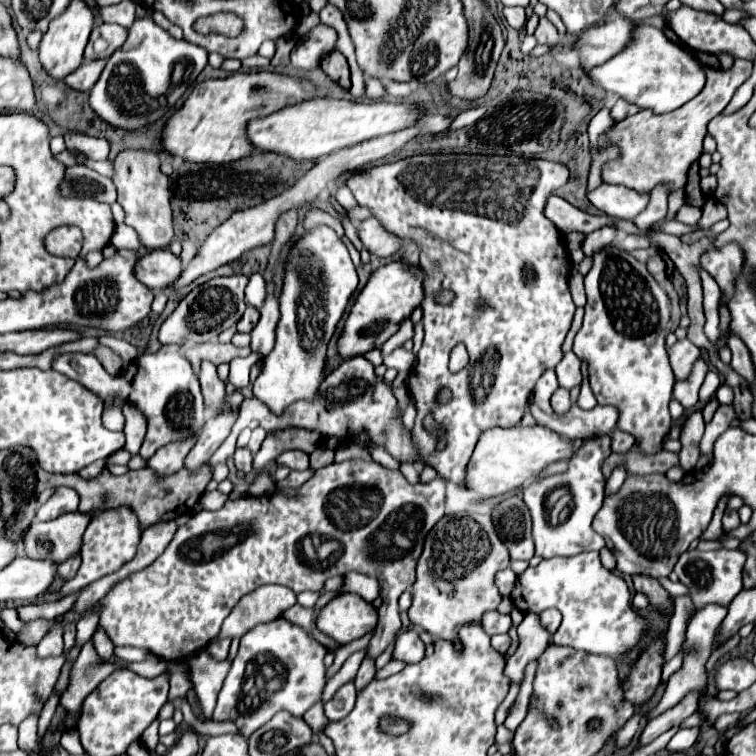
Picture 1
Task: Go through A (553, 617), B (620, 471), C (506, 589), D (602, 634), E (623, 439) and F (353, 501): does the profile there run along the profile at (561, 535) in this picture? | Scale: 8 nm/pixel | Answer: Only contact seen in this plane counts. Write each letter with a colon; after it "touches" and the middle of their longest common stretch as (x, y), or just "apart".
A: apart
B: touches (604, 487)
C: apart
D: touches (571, 556)
E: touches (610, 442)
F: apart

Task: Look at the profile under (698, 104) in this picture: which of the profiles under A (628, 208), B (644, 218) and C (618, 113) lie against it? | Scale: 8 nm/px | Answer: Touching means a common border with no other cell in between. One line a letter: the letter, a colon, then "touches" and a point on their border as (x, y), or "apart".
A: touches (626, 186)
B: touches (660, 182)
C: touches (628, 116)

